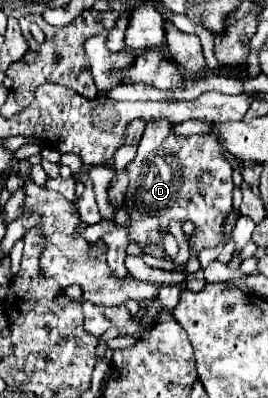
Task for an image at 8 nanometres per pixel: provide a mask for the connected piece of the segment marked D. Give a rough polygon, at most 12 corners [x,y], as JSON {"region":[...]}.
{"region":[[150,120],[130,176],[128,238],[162,244],[194,222],[192,254],[216,248],[232,168],[214,134]]}

